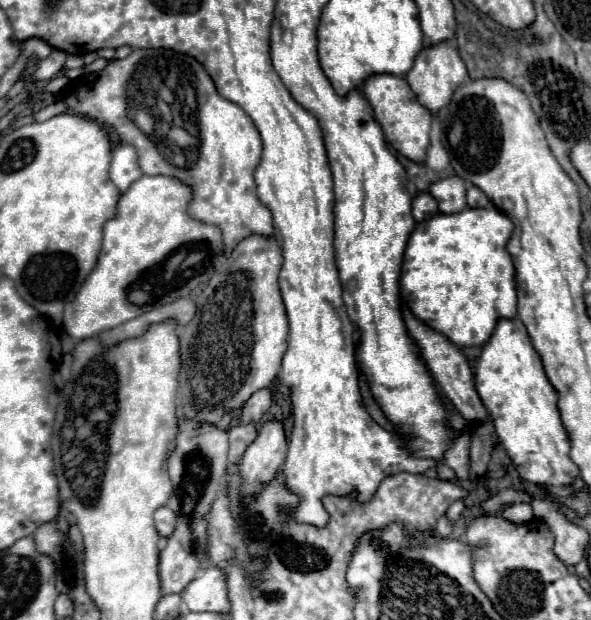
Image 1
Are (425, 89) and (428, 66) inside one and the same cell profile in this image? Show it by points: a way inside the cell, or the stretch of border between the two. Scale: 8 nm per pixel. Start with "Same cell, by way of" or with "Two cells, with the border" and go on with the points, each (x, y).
Same cell, by way of (427, 78)

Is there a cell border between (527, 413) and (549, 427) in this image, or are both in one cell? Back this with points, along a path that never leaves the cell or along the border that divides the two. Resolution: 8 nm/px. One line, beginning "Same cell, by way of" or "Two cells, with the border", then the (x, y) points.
Same cell, by way of (538, 420)

